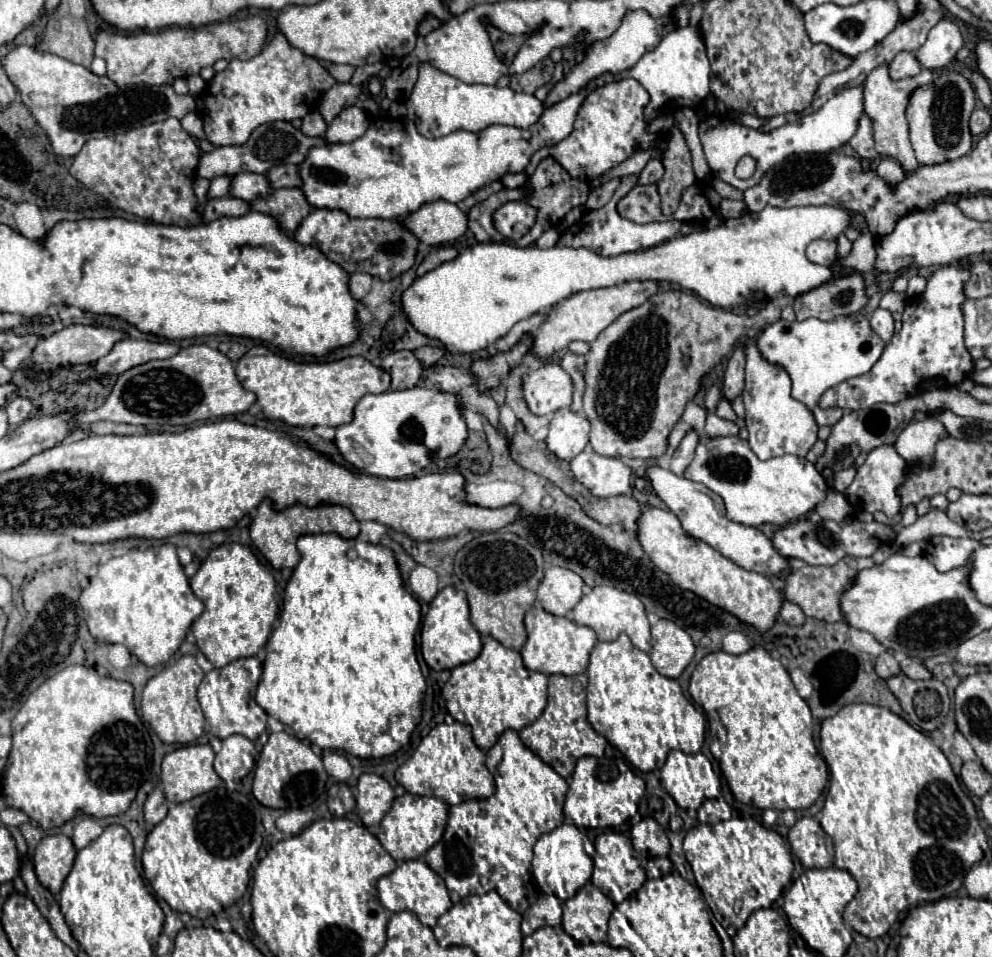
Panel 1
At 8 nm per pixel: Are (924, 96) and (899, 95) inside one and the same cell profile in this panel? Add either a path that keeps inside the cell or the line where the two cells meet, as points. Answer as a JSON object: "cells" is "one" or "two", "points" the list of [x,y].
{"cells":"two","points":[[920,165],[910,142],[906,108],[909,106],[910,96],[919,87],[933,84],[935,73]]}

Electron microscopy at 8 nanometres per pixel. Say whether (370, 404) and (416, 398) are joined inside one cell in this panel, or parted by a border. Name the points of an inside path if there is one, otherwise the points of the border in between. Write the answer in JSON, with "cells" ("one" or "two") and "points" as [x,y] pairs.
{"cells":"one","points":[[391,400]]}

